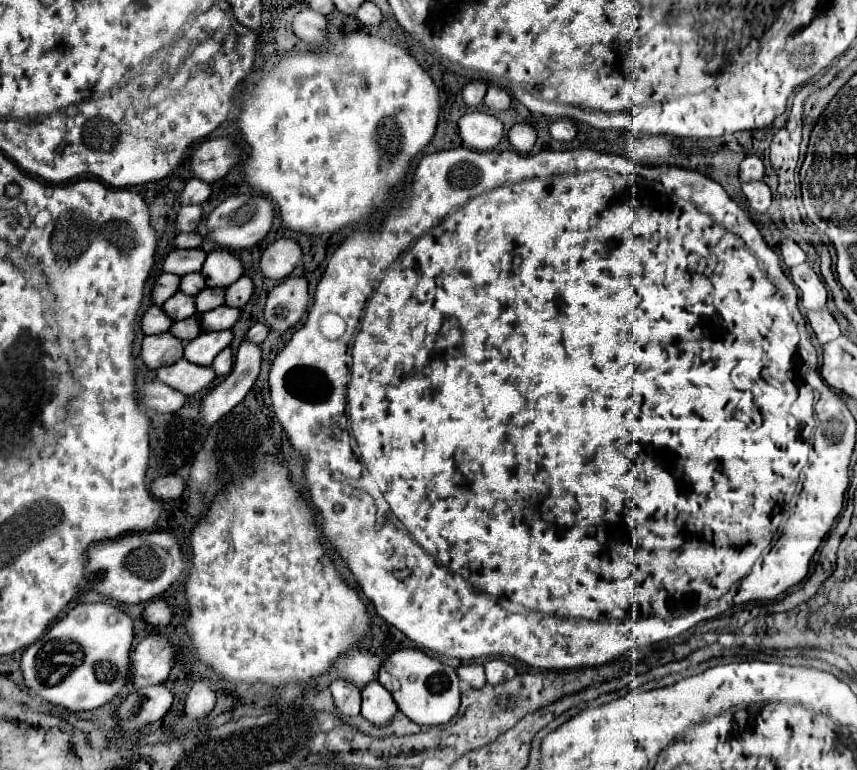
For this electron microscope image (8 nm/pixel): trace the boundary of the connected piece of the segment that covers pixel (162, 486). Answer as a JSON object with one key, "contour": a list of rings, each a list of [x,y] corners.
{"contour":[[[165,475],[153,481],[151,491],[159,499],[179,499],[185,491],[185,481],[179,475]]]}

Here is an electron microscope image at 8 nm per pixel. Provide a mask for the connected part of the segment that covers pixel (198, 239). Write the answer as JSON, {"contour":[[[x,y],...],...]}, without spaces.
{"contour":[[[197,231],[191,233],[179,233],[177,235],[177,247],[179,249],[193,249],[193,247],[201,247],[203,237]]]}

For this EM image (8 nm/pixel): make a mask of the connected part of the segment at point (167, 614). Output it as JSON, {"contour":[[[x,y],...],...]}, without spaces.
{"contour":[[[155,599],[145,607],[143,617],[151,625],[171,625],[175,613],[173,613],[173,607],[165,599]]]}

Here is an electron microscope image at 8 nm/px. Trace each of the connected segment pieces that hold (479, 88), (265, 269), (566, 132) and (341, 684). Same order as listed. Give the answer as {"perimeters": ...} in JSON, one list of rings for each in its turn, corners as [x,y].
{"perimeters":[[[[471,81],[463,87],[463,101],[467,105],[479,105],[485,97],[487,91],[487,83],[485,81]]],[[[277,239],[271,243],[261,257],[261,273],[269,279],[285,279],[301,259],[301,245],[295,239]]],[[[561,119],[561,121],[555,121],[551,127],[549,127],[549,133],[553,139],[557,141],[571,141],[577,133],[575,129],[575,123],[569,121],[569,119]]],[[[335,679],[329,689],[333,693],[335,707],[339,709],[339,713],[343,713],[343,715],[357,715],[359,713],[361,691],[355,685],[351,685],[351,681]]]]}

